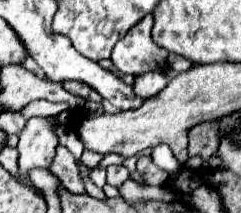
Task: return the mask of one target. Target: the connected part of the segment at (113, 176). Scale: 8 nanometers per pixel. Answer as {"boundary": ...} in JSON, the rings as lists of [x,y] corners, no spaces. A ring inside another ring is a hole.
{"boundary":[[[108,166],[106,172],[108,172],[110,186],[122,186],[130,178],[130,172],[124,166]]]}

